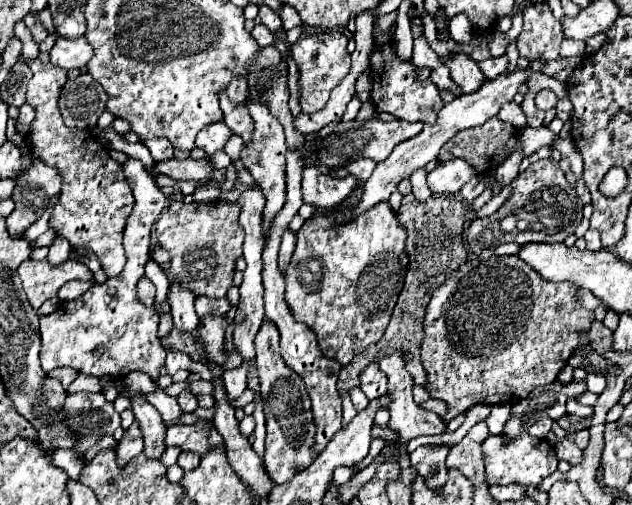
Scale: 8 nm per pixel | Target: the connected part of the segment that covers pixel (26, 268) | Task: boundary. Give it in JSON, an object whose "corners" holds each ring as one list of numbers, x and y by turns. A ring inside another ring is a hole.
{"corners":[[25,260,19,266,19,276,23,280,25,294,35,310,39,310,45,300,57,296,63,284,71,280,93,280,93,272,77,260,67,260,59,266,51,266,47,260]]}

